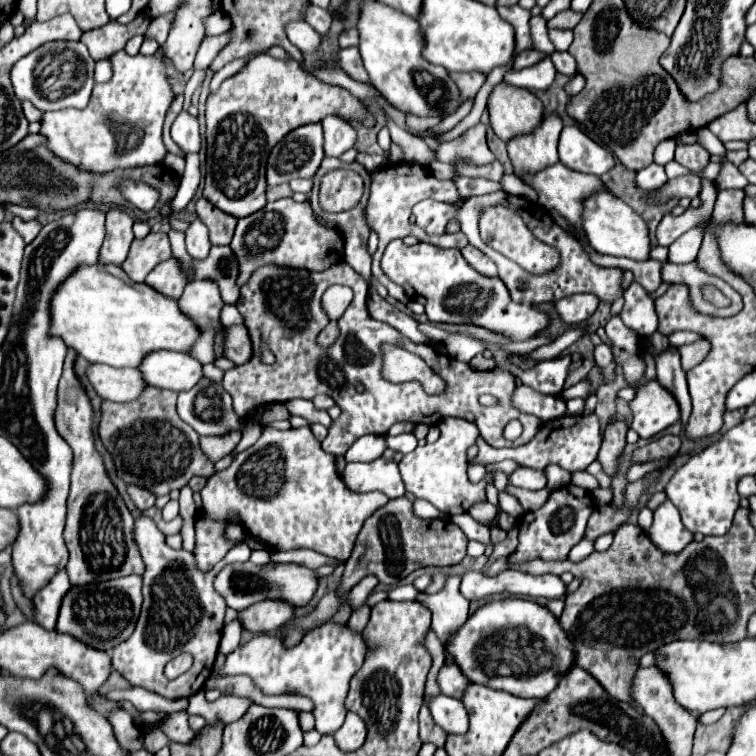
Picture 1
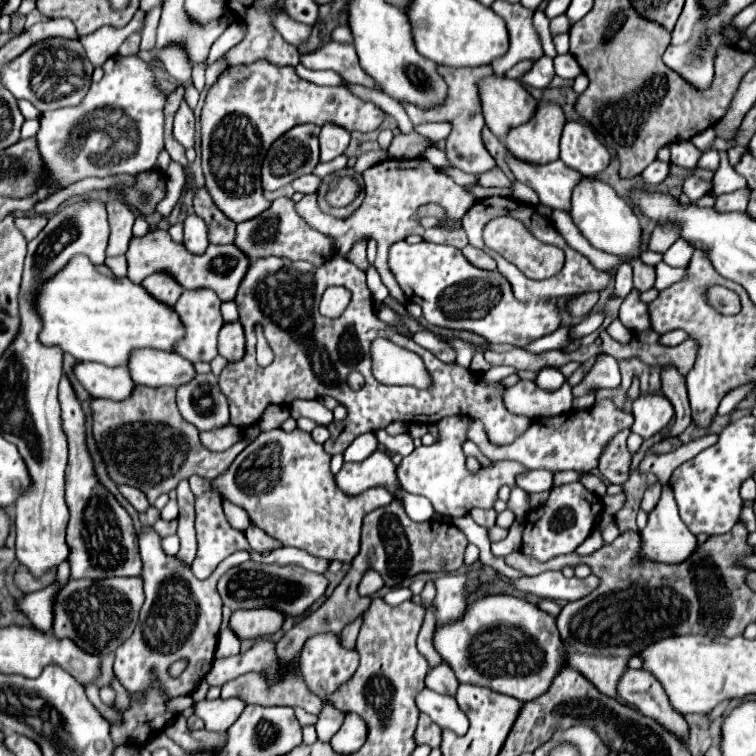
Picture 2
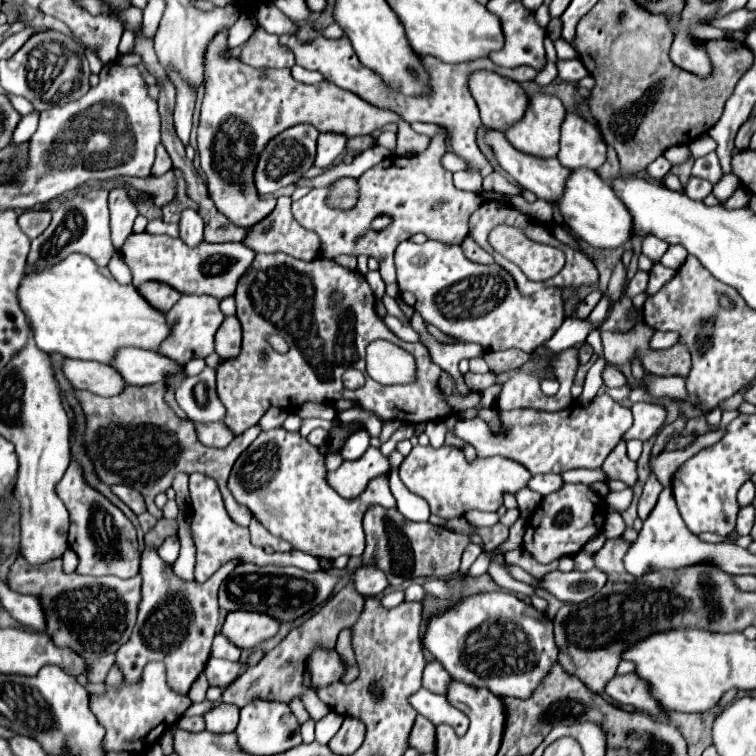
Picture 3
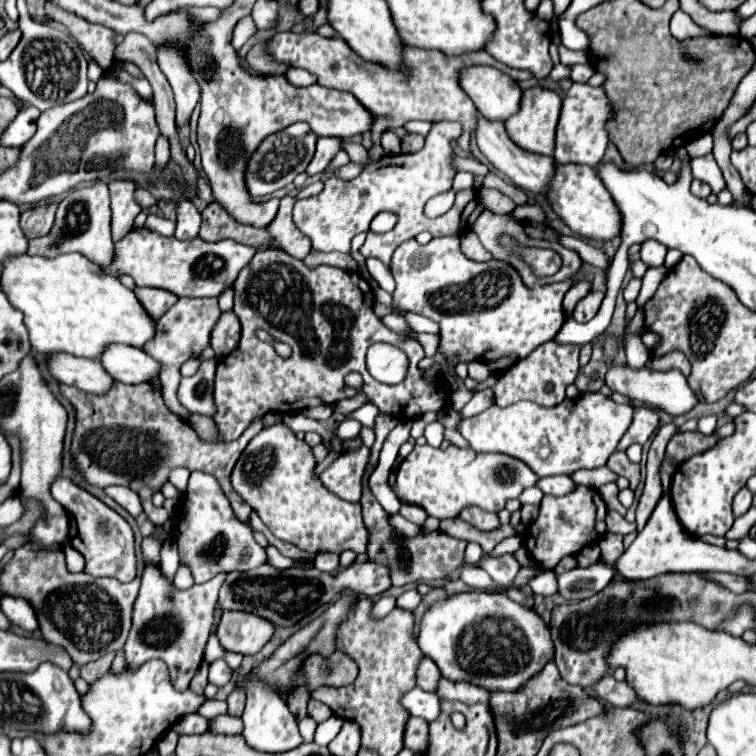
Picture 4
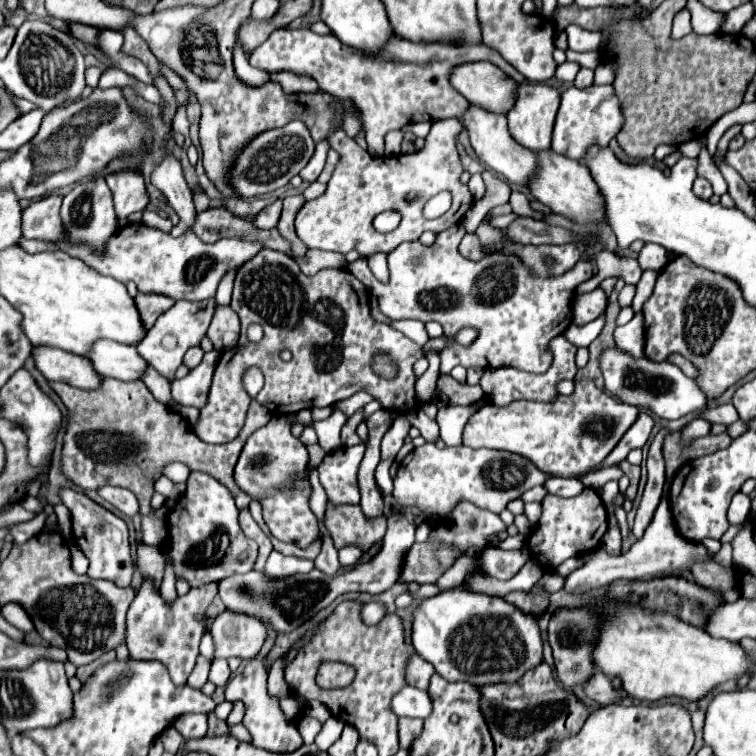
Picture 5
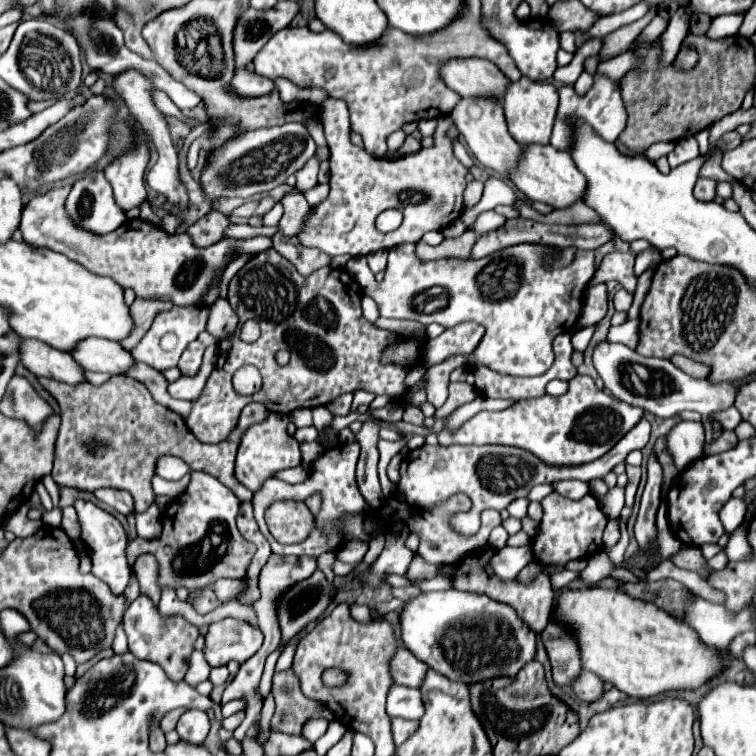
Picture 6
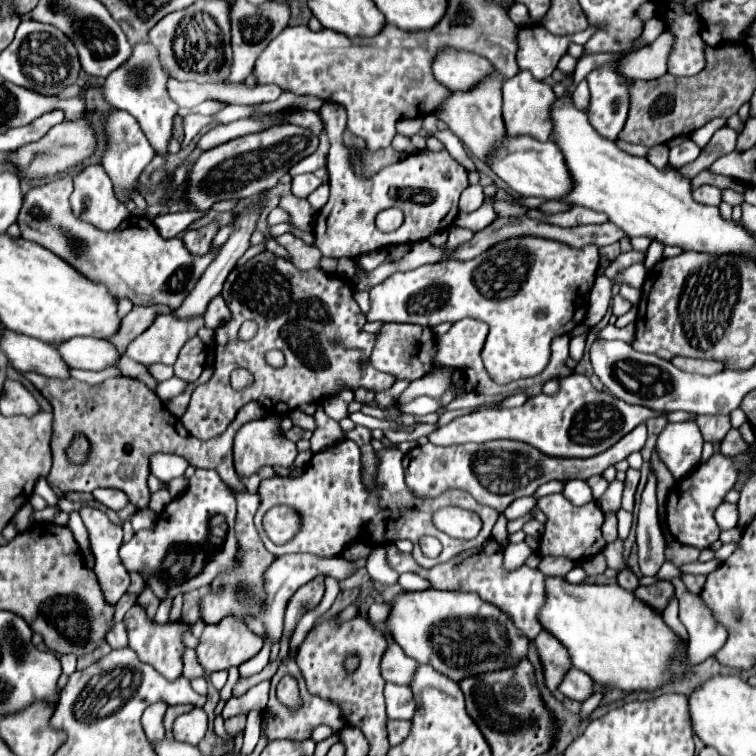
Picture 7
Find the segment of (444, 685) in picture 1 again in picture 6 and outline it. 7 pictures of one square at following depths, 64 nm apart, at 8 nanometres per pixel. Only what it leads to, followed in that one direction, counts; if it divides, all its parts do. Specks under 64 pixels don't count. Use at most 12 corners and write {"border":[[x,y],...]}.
{"border":[[406,648],[392,660],[396,684],[420,688],[428,666]]}

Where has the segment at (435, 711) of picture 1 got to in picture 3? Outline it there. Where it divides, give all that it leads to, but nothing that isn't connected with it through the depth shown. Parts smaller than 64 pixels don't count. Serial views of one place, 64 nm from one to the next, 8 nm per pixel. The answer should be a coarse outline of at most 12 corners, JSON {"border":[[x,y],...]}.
{"border":[[422,688],[410,704],[430,722],[468,730],[468,716],[446,696]]}

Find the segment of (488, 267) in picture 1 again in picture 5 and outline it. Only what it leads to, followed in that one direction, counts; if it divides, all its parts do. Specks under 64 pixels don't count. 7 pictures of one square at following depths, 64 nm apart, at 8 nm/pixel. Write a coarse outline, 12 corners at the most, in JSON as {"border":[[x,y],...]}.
{"border":[[466,234],[458,250],[468,260],[482,260],[486,252],[476,234]]}

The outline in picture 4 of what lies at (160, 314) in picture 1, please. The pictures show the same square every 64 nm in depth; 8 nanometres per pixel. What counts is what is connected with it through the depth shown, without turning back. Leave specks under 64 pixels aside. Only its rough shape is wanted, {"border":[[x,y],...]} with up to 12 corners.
{"border":[[82,254],[8,258],[32,348],[98,360],[156,320]]}

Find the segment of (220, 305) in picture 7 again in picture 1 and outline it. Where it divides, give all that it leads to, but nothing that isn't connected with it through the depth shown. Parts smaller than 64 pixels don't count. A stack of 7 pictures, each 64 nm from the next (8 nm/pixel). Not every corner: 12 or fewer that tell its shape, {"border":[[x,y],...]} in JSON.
{"border":[[242,324],[226,328],[224,354],[234,364],[252,358]]}

